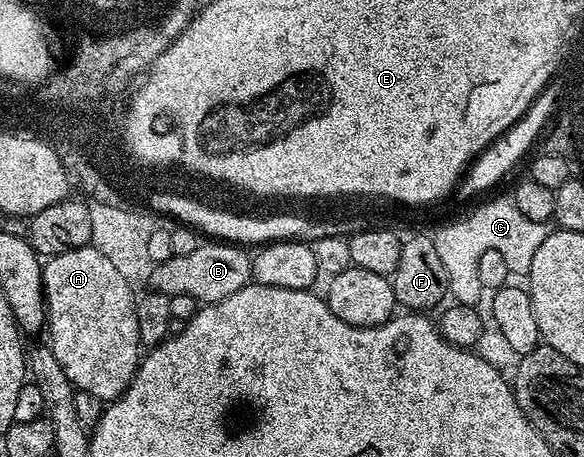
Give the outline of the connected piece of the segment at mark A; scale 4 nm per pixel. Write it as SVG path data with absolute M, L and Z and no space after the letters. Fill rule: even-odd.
M92 246L57 254L56 256L50 257L50 259L43 264L43 294L47 305L45 332L46 335L51 335L49 346L53 350L53 354L57 354L57 362L61 362L61 370L65 370L69 382L75 385L78 391L97 394L97 398L101 398L104 402L110 402L118 398L118 396L131 385L131 380L135 376L136 370L139 368L141 345L139 343L137 326L137 296L131 293L131 290L133 290L133 284L123 278L116 266L113 266L113 264L109 262L109 259L105 258L104 254L99 253L98 250Z

